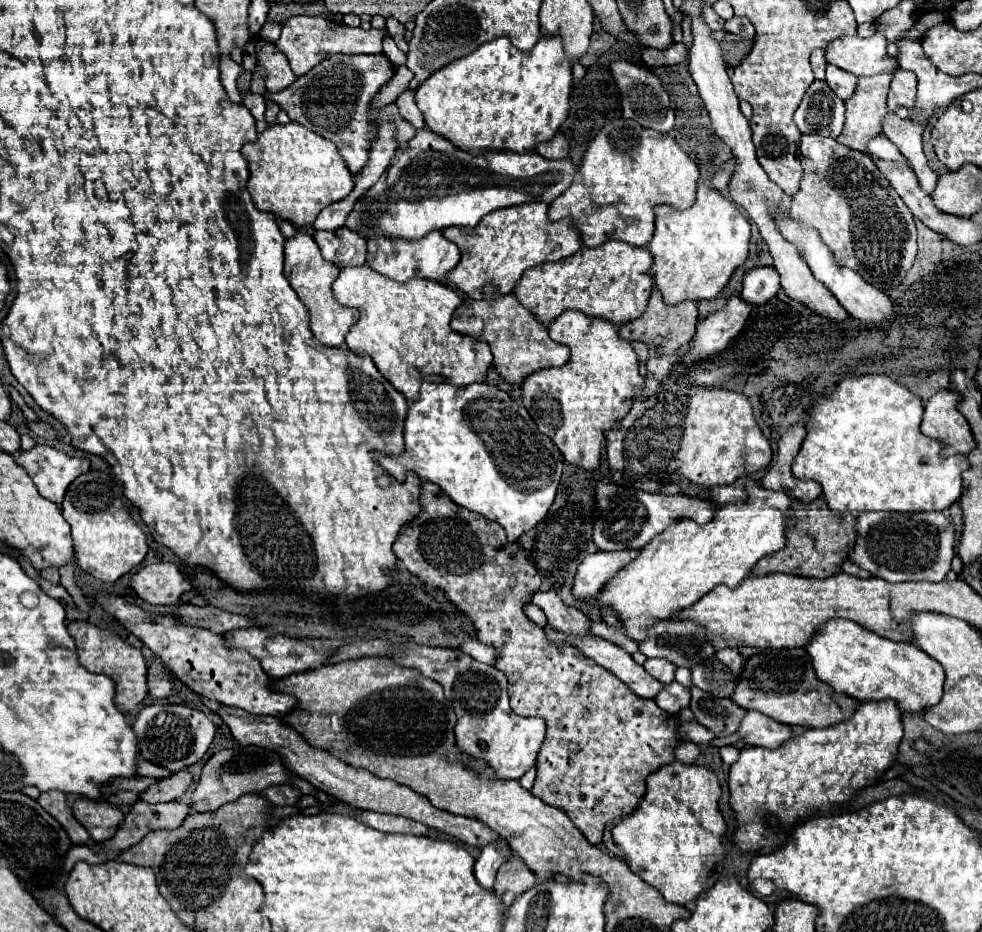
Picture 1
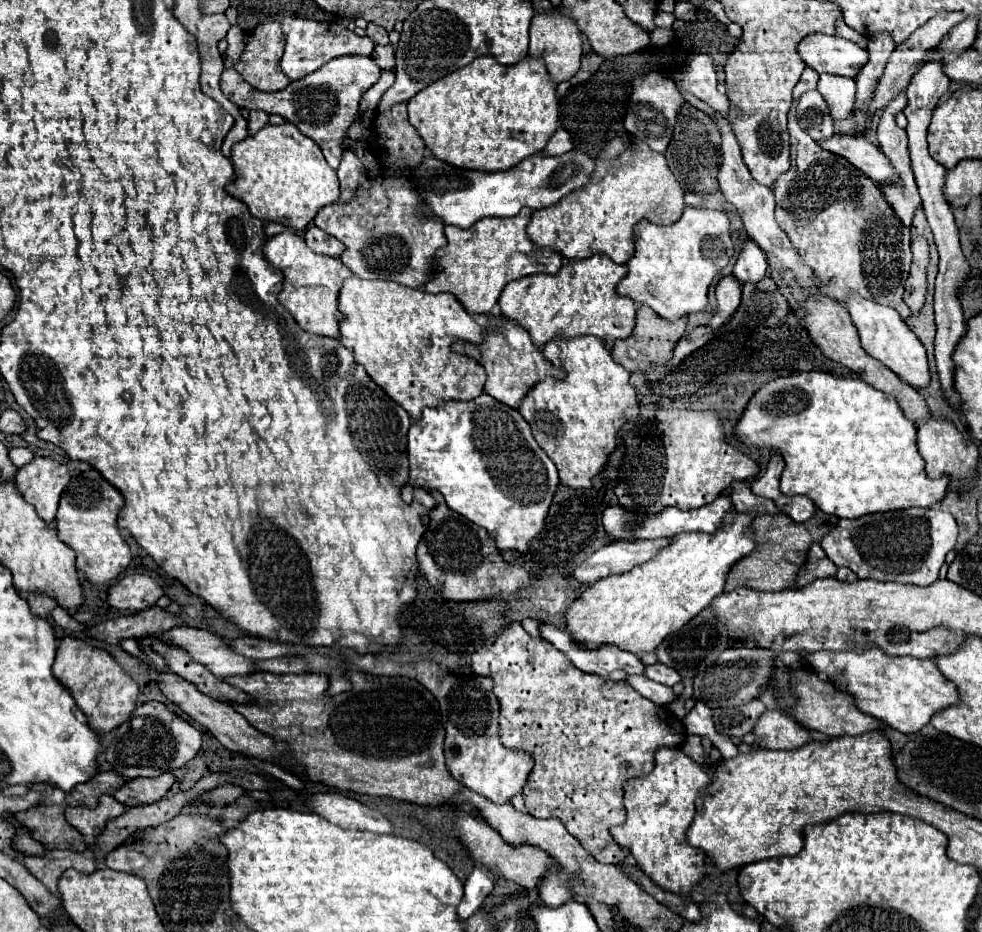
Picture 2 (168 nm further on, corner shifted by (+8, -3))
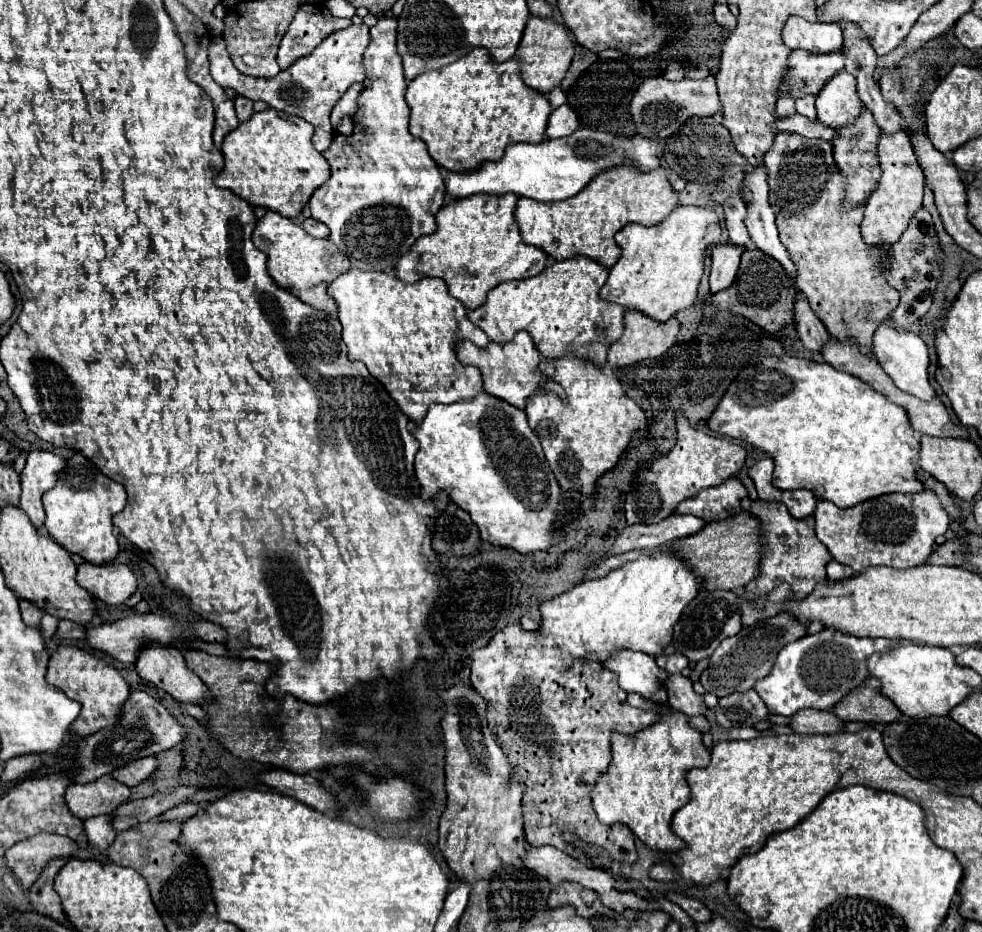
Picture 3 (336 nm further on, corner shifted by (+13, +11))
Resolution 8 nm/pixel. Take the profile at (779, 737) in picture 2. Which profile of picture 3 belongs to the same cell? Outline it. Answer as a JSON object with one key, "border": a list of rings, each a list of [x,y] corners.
{"border":[[[804,708],[798,714],[790,716],[790,728],[796,734],[834,734],[842,726],[842,720],[838,720],[830,710],[814,710]]]}

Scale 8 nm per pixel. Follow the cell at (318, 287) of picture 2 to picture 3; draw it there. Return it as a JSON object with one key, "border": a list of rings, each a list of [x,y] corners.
{"border":[[[268,212],[258,220],[254,228],[254,246],[258,246],[268,256],[268,272],[278,282],[280,288],[292,292],[304,304],[318,308],[322,312],[336,312],[336,302],[326,294],[326,288],[334,278],[350,268],[350,262],[330,240],[312,238],[302,226],[296,226],[288,218]]]}

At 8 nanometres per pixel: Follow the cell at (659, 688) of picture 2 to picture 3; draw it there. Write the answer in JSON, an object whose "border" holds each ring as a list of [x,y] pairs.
{"border":[[[672,674],[664,682],[668,692],[668,704],[670,708],[686,714],[686,716],[700,716],[706,712],[706,706],[702,704],[702,696],[698,696],[692,690],[692,682],[682,674]]]}

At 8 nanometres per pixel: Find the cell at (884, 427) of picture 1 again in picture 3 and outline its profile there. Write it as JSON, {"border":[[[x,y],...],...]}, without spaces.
{"border":[[[768,358],[744,368],[730,384],[720,406],[708,420],[710,430],[740,438],[774,458],[774,486],[780,490],[808,488],[818,500],[834,502],[838,508],[856,506],[868,498],[890,492],[914,494],[924,490],[916,478],[916,458],[920,450],[918,434],[912,430],[906,410],[872,390],[860,378],[834,370],[826,362],[804,358]]]}

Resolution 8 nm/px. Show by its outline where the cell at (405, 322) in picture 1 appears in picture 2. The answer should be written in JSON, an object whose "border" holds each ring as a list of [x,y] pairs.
{"border":[[[351,276],[341,292],[339,292],[339,310],[343,314],[343,320],[341,320],[341,342],[347,346],[347,348],[353,348],[355,352],[355,364],[361,364],[367,374],[371,376],[371,380],[381,386],[397,404],[401,404],[407,414],[413,418],[413,422],[417,422],[421,418],[421,412],[425,406],[443,406],[443,402],[447,400],[473,400],[477,398],[481,392],[483,392],[483,386],[485,386],[485,370],[479,366],[479,364],[473,364],[473,360],[469,360],[467,356],[461,356],[461,354],[455,354],[451,350],[451,344],[457,342],[457,340],[463,340],[463,342],[471,342],[471,344],[481,344],[483,342],[483,328],[473,320],[473,316],[469,316],[465,312],[465,308],[459,304],[459,300],[449,294],[449,292],[441,292],[441,294],[429,294],[425,290],[419,290],[419,288],[407,288],[407,286],[399,286],[399,284],[393,284],[393,282],[385,282],[385,280],[363,280],[363,278],[357,278],[357,276]]]}

